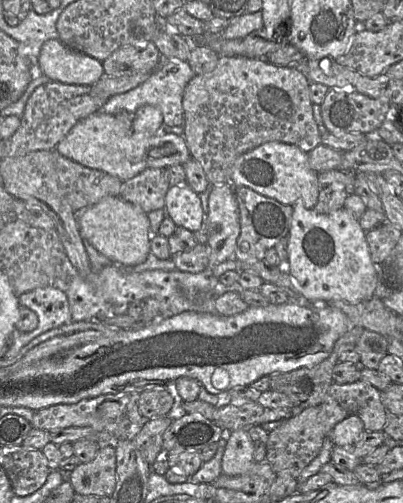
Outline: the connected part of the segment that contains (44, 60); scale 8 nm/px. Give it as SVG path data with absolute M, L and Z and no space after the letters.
M60 39L43 44L38 62L51 81L64 84L93 85L105 75L101 61L69 48Z

